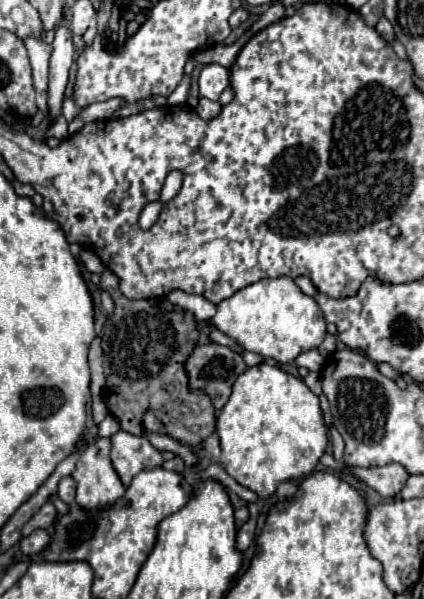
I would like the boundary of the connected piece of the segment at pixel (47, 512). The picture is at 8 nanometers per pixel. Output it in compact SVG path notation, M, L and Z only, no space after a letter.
M46 502L46 504L22 526L22 536L28 536L30 532L34 532L34 530L38 530L38 528L48 528L48 526L54 522L54 518L56 518L56 508L54 508L50 502Z

